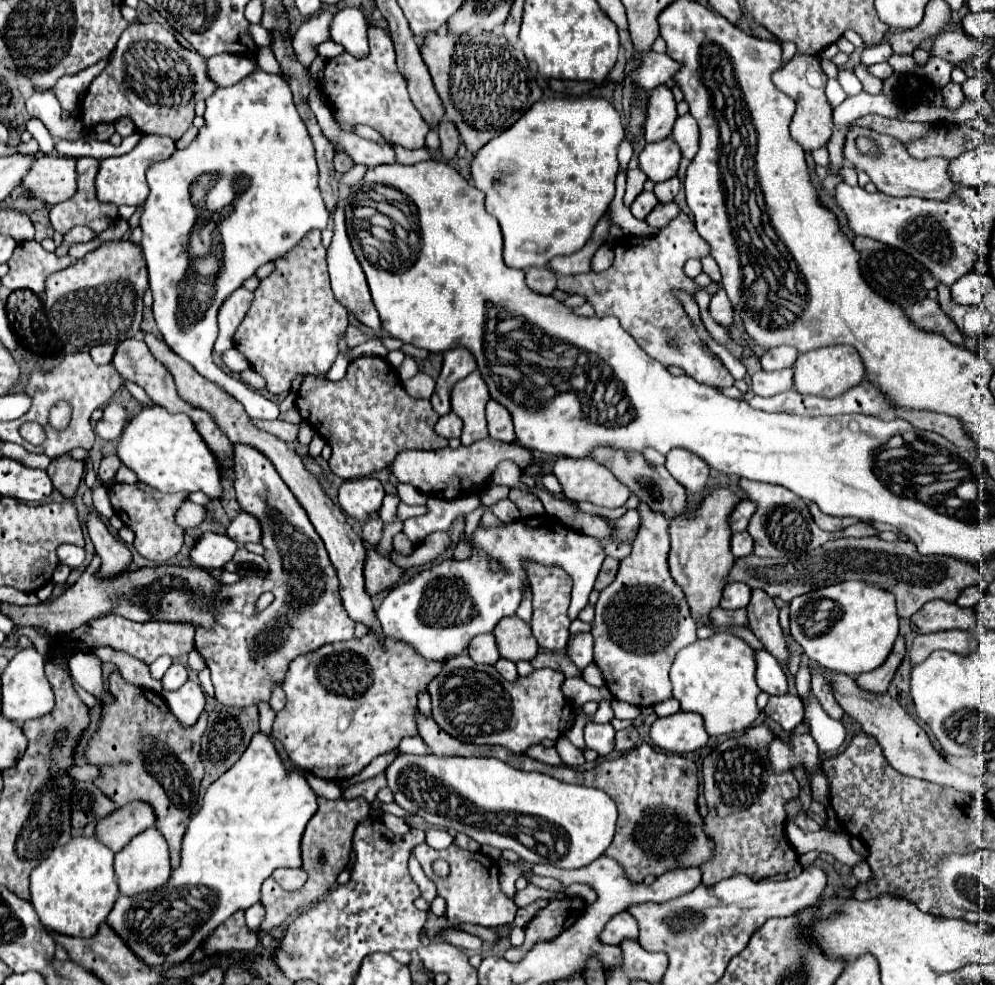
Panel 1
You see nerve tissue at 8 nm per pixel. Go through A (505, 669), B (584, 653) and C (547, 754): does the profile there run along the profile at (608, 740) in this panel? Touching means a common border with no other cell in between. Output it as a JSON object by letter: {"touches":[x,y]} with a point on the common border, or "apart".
{"A":"apart","B":"apart","C":"apart"}

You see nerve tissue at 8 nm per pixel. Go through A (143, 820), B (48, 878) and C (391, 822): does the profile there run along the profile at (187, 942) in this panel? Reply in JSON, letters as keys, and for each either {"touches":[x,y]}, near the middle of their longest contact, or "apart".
{"A":"apart","B":{"touches":[112,908]},"C":"apart"}

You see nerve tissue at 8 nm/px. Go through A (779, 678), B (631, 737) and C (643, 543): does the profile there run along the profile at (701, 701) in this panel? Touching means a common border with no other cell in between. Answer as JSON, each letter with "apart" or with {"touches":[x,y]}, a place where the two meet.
{"A":{"touches":[755,671]},"B":"apart","C":{"touches":[673,663]}}

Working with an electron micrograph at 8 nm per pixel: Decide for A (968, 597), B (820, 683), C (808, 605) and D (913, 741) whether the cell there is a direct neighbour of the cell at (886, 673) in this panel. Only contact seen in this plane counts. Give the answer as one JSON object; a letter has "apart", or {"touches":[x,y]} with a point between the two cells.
{"A":"apart","B":"apart","C":{"touches":[882,662]},"D":{"touches":[867,689]}}

